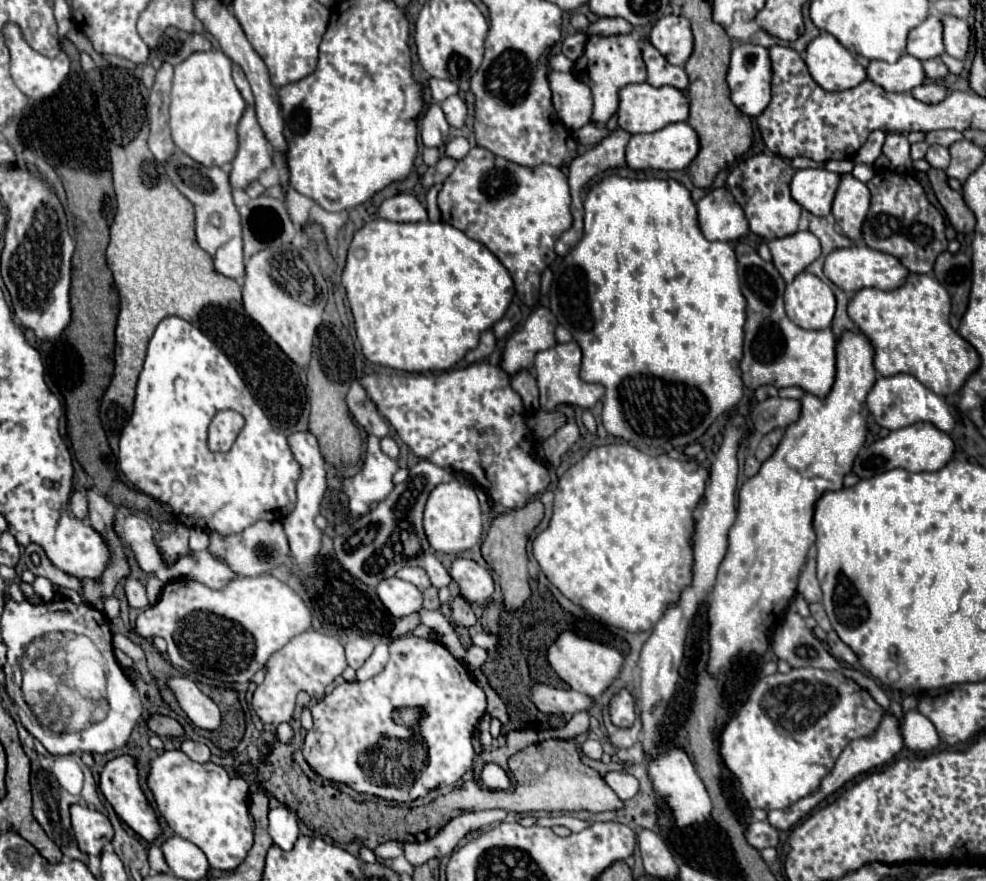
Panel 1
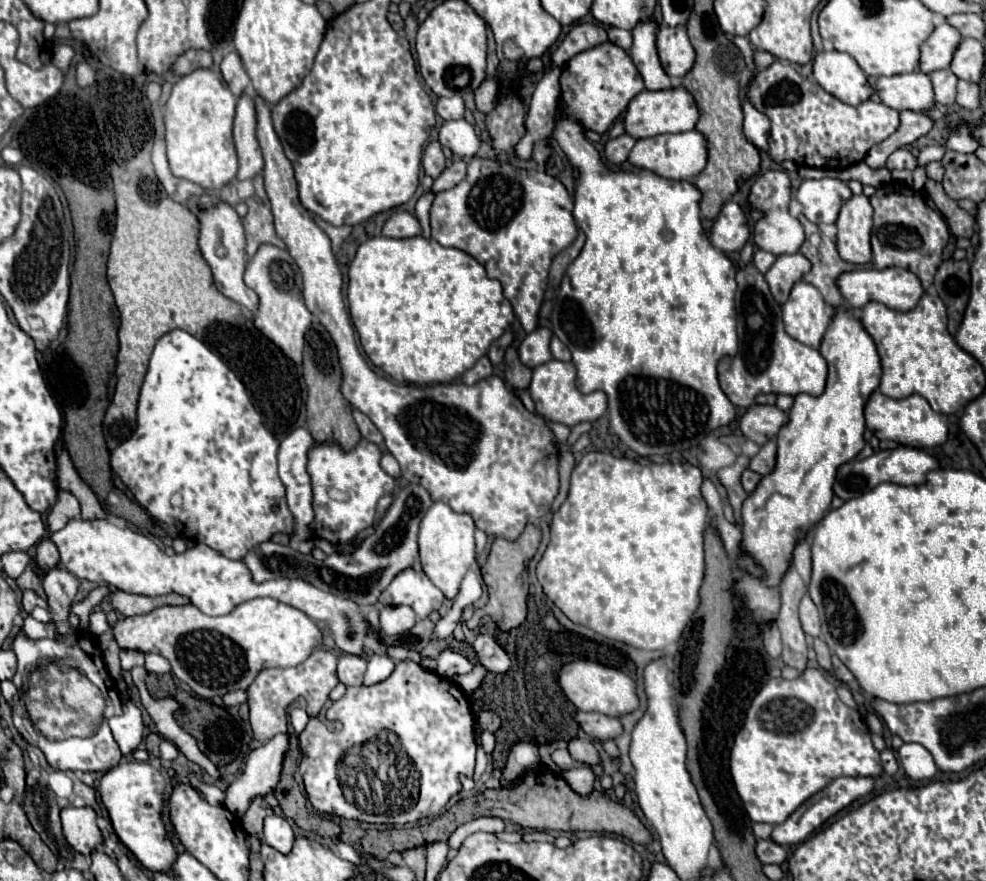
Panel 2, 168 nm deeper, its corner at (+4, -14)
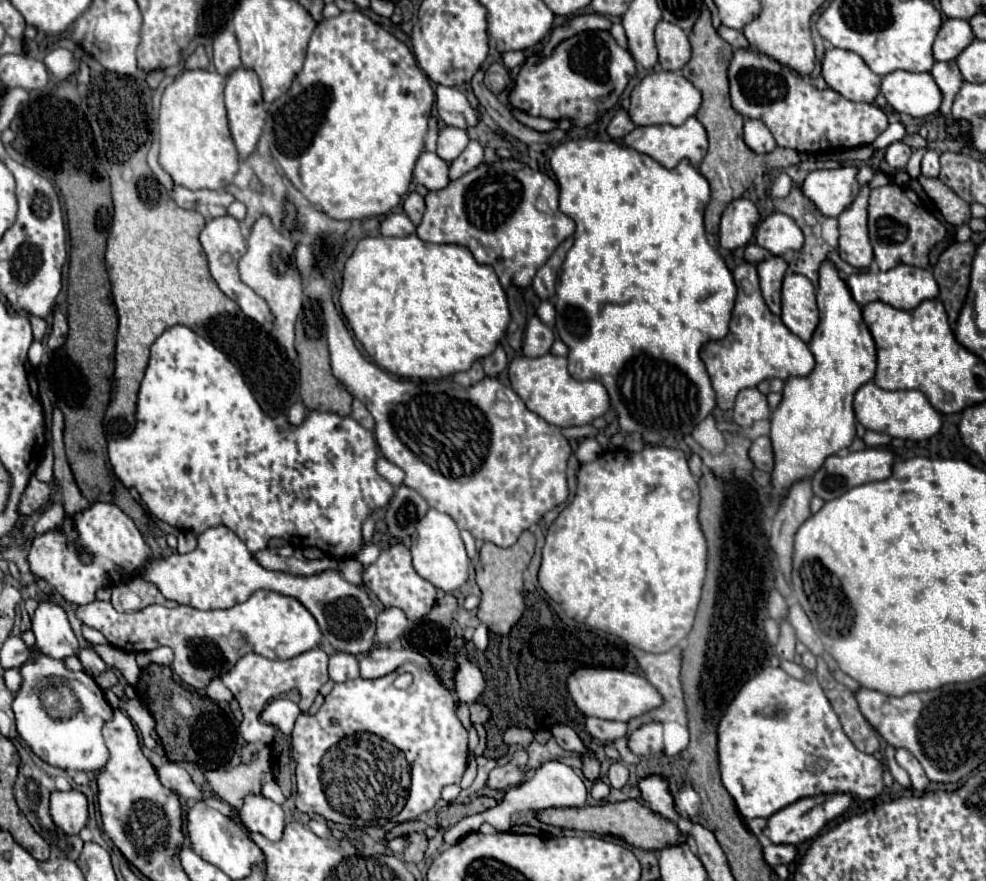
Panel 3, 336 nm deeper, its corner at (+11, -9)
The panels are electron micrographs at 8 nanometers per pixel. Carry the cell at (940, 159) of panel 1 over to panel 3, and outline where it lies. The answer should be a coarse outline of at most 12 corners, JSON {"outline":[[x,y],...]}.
{"outline":[[929,149],[921,161],[925,177],[937,177],[939,153]]}

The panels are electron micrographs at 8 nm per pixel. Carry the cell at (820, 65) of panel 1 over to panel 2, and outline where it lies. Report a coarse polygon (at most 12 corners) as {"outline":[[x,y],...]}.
{"outline":[[820,52],[814,78],[850,106],[874,94],[846,52]]}

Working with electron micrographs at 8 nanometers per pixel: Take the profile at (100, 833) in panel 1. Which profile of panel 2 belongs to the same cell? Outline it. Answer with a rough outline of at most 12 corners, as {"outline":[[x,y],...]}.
{"outline":[[90,806],[60,812],[64,836],[80,854],[102,842]]}

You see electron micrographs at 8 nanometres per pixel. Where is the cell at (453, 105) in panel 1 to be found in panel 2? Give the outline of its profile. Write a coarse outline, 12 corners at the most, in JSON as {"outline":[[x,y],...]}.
{"outline":[[450,120],[438,142],[470,160],[480,138],[466,120]]}

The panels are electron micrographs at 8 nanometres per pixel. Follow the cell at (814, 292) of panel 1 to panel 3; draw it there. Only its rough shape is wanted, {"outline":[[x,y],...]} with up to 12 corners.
{"outline":[[787,273],[781,319],[805,343],[819,323],[815,287]]}

